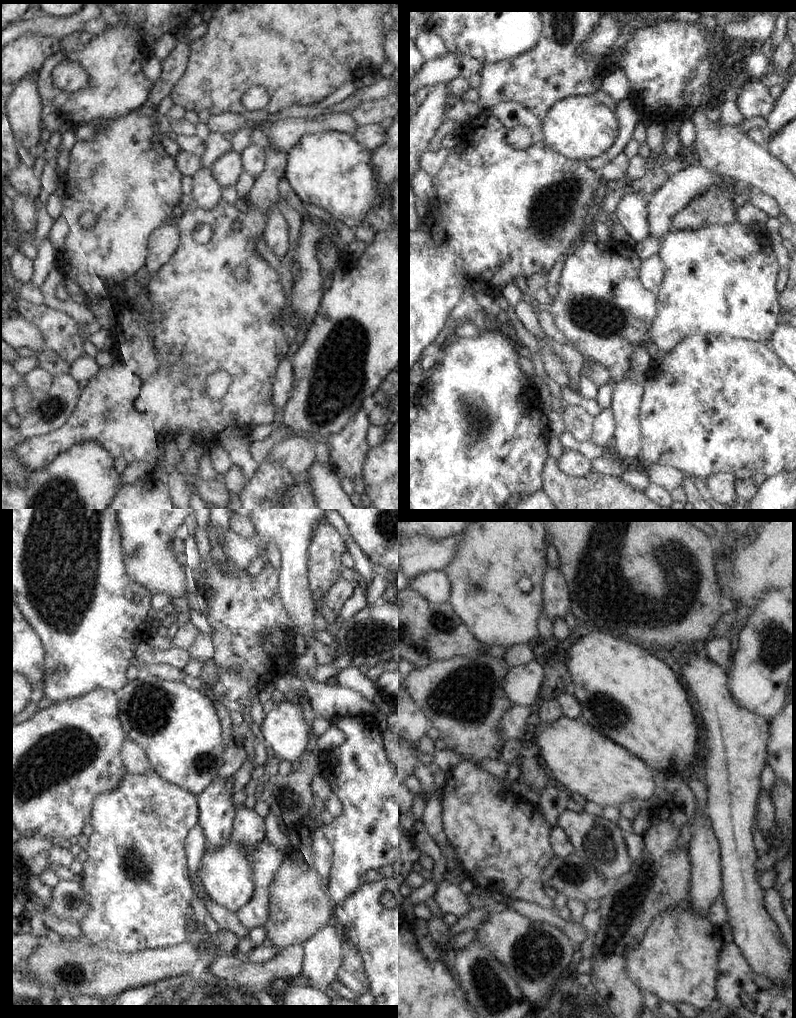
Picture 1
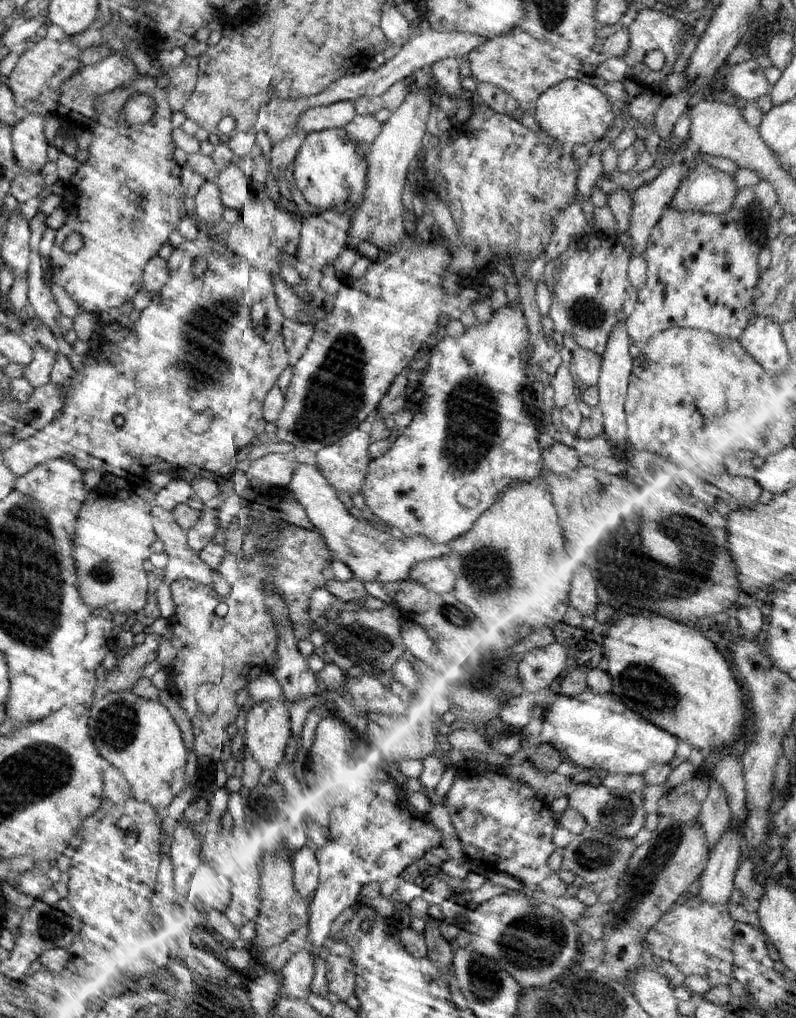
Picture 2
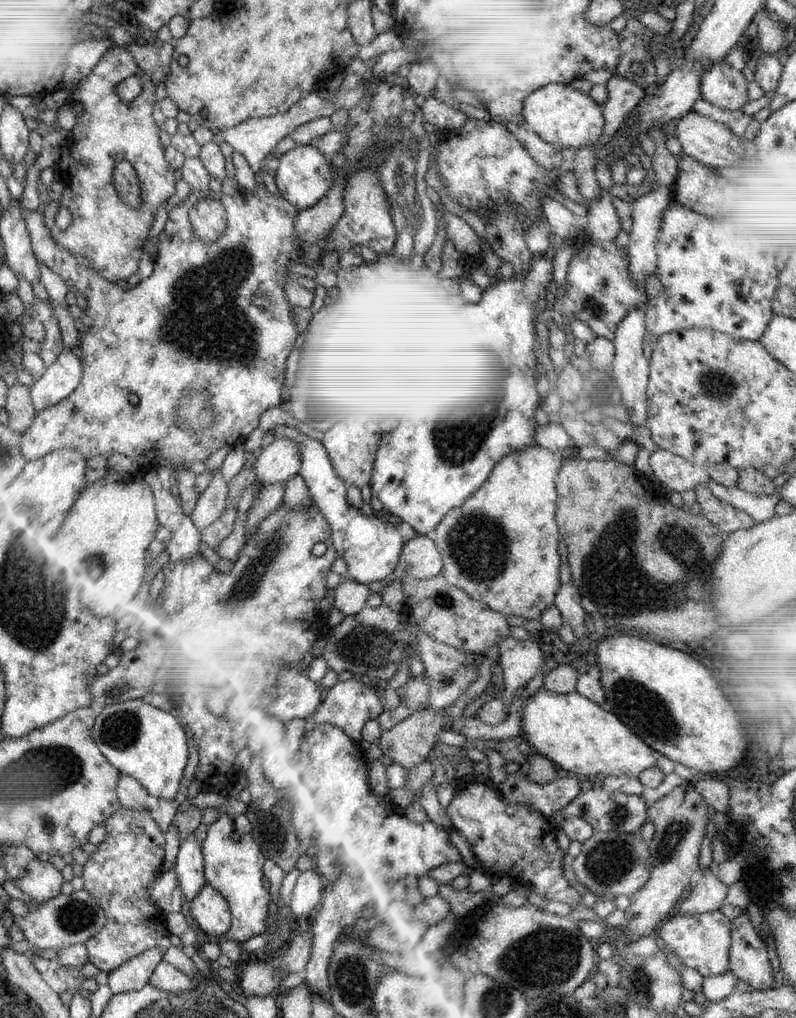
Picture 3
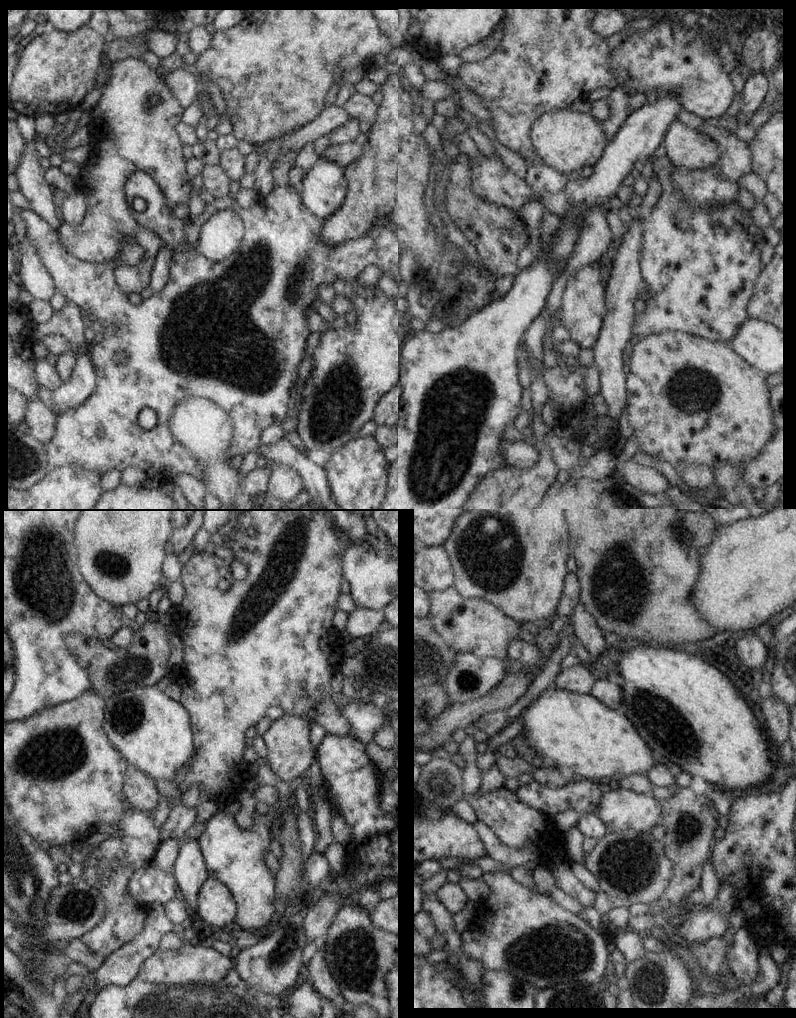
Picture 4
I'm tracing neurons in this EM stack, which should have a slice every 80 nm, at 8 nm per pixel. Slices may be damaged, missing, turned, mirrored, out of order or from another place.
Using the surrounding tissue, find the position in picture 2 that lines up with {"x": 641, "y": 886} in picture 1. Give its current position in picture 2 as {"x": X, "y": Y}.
{"x": 656, "y": 862}

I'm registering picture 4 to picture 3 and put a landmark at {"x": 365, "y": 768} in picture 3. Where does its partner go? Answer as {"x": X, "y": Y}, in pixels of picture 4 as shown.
{"x": 380, "y": 777}

